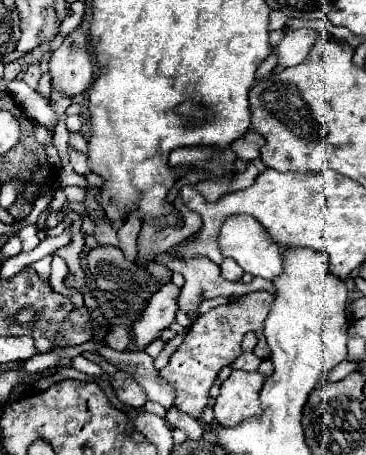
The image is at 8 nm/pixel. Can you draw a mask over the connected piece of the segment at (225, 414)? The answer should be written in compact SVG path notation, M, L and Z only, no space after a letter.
M233 370L221 384L221 392L215 400L215 420L221 426L237 426L247 418L261 416L259 390L267 378L259 372Z

